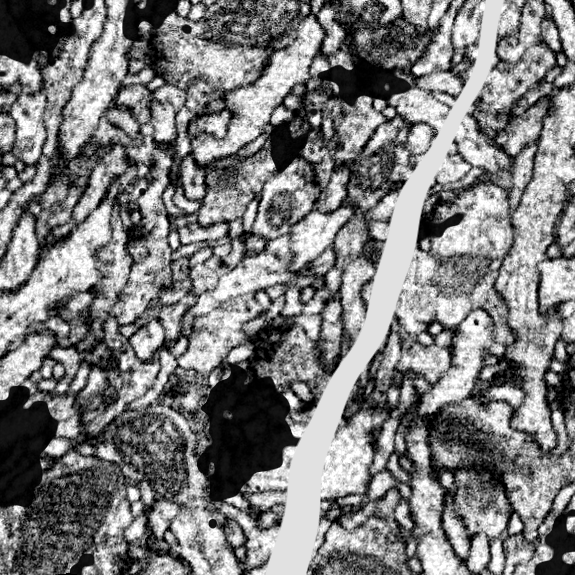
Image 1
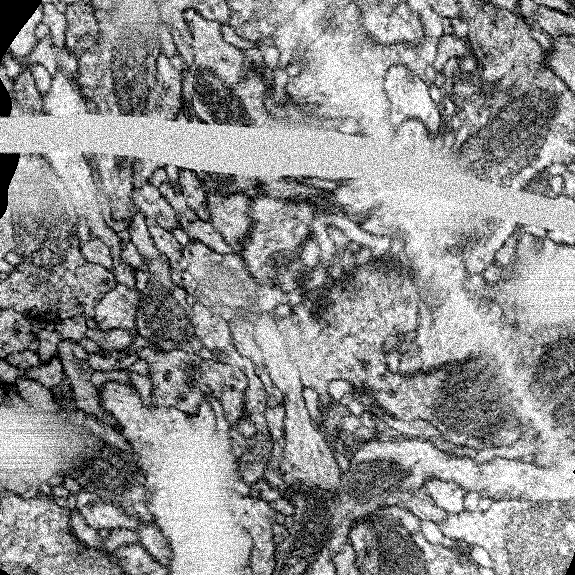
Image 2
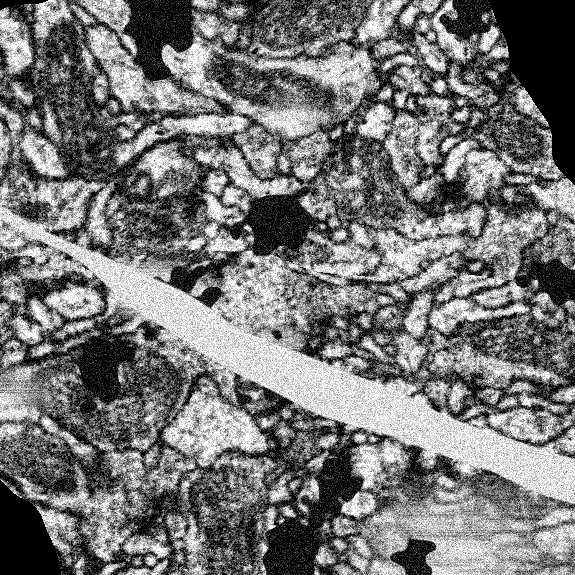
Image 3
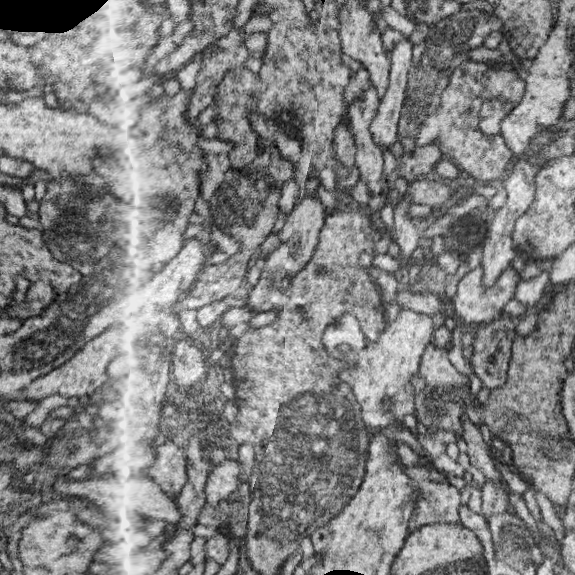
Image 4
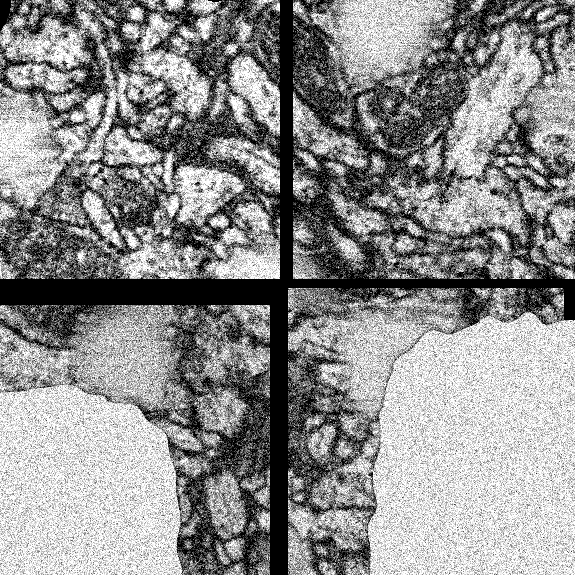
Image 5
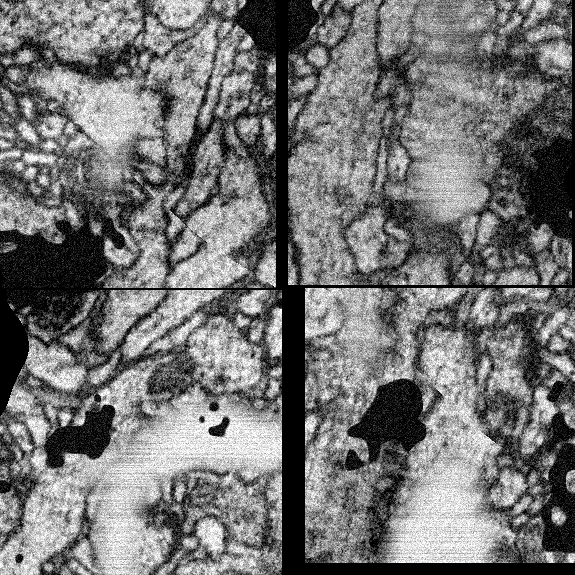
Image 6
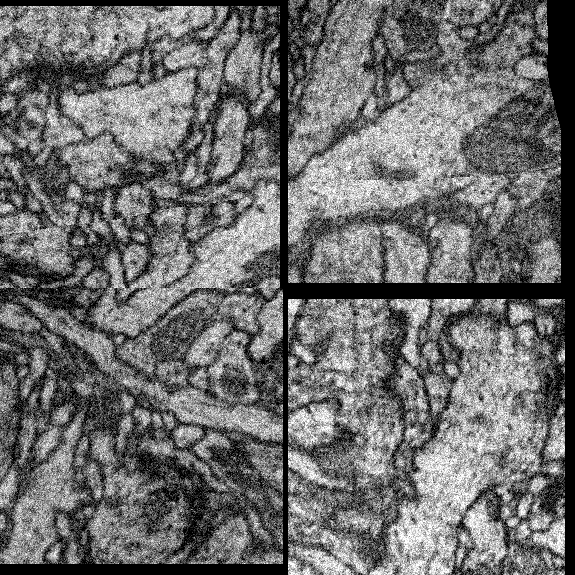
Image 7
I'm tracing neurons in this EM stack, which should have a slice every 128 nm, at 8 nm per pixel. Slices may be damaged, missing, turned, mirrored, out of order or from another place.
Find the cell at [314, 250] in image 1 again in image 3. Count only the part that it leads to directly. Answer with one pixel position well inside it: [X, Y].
[446, 320]

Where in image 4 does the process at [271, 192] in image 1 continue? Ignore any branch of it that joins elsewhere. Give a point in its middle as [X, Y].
[296, 240]

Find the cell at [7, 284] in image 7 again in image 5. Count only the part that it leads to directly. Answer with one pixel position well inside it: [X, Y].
[321, 17]

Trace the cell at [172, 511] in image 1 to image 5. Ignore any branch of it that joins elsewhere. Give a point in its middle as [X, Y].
[98, 213]

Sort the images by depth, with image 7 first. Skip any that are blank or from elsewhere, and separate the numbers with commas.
7, 6, 5, 4, 3, 2, 1

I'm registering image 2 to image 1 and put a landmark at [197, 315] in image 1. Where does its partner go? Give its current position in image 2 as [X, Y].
[285, 386]

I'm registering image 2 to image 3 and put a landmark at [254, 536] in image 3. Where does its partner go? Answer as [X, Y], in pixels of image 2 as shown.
[480, 130]

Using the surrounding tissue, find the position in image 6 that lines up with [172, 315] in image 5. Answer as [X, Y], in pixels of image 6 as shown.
[339, 355]

